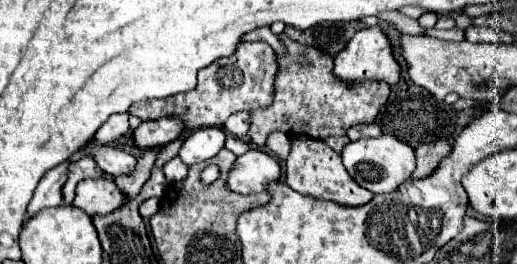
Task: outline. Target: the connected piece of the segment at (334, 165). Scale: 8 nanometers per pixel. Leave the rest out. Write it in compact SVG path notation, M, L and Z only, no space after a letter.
M294 136L292 138L292 150L286 160L286 182L292 190L300 194L308 194L322 200L332 200L344 206L362 206L368 200L372 200L372 192L358 186L350 174L346 172L342 158L338 152L334 152L330 146L326 146L324 140L314 140L306 136Z

